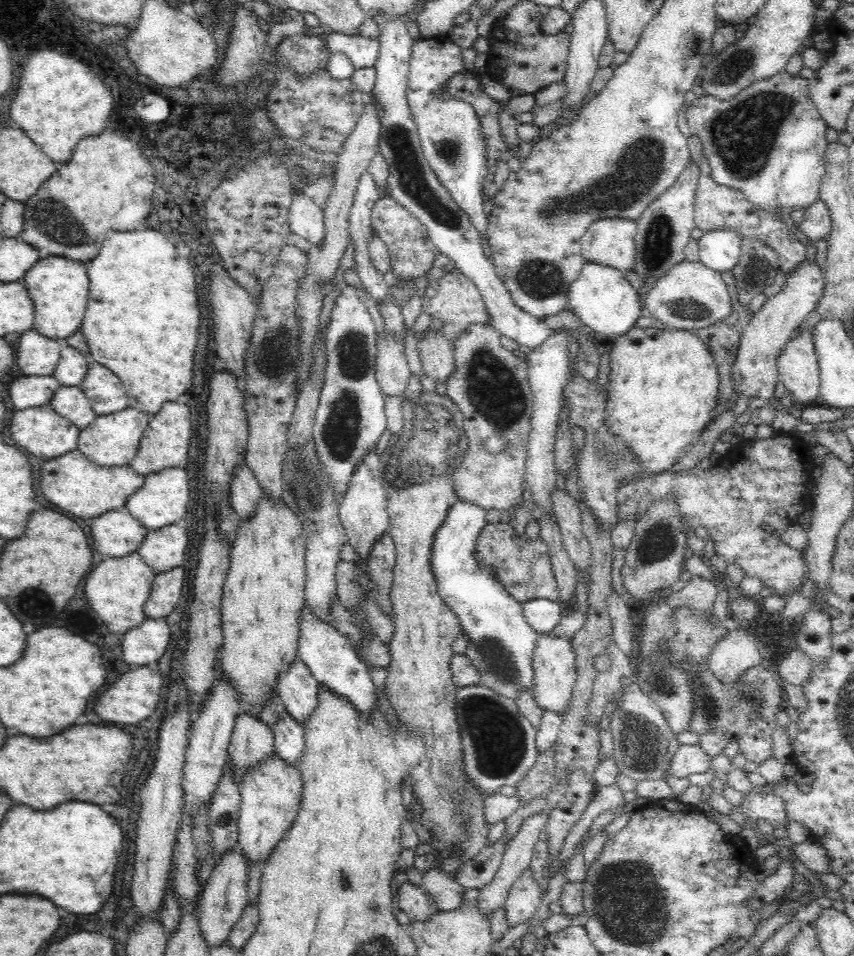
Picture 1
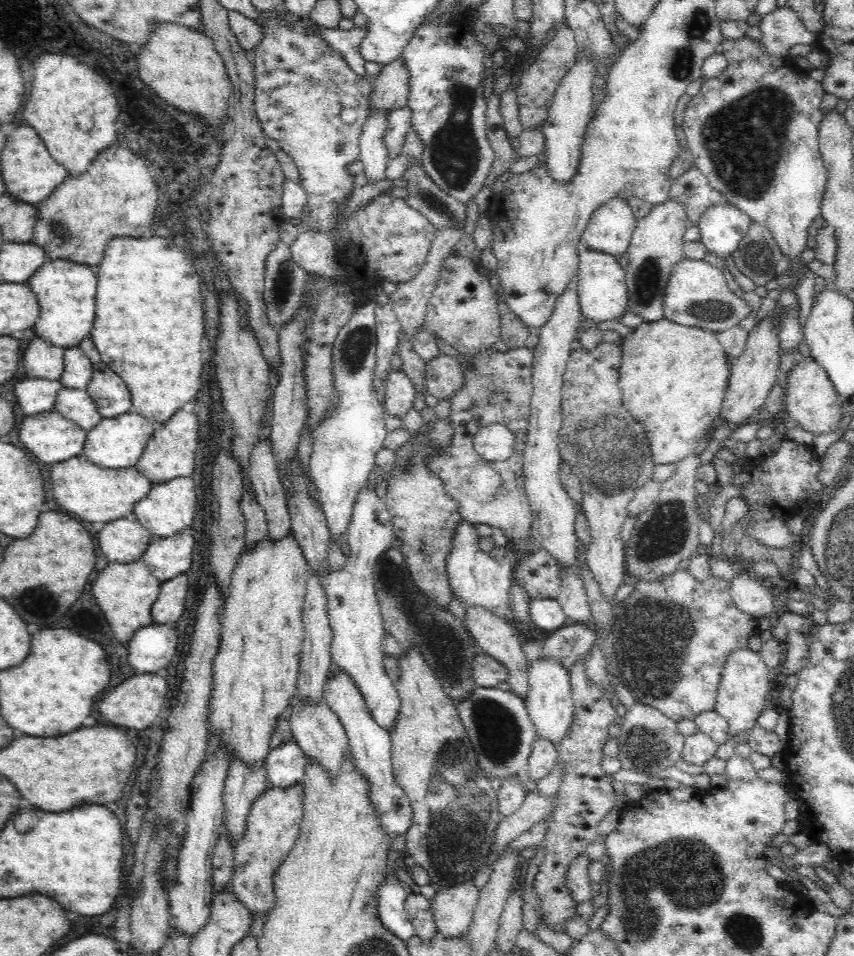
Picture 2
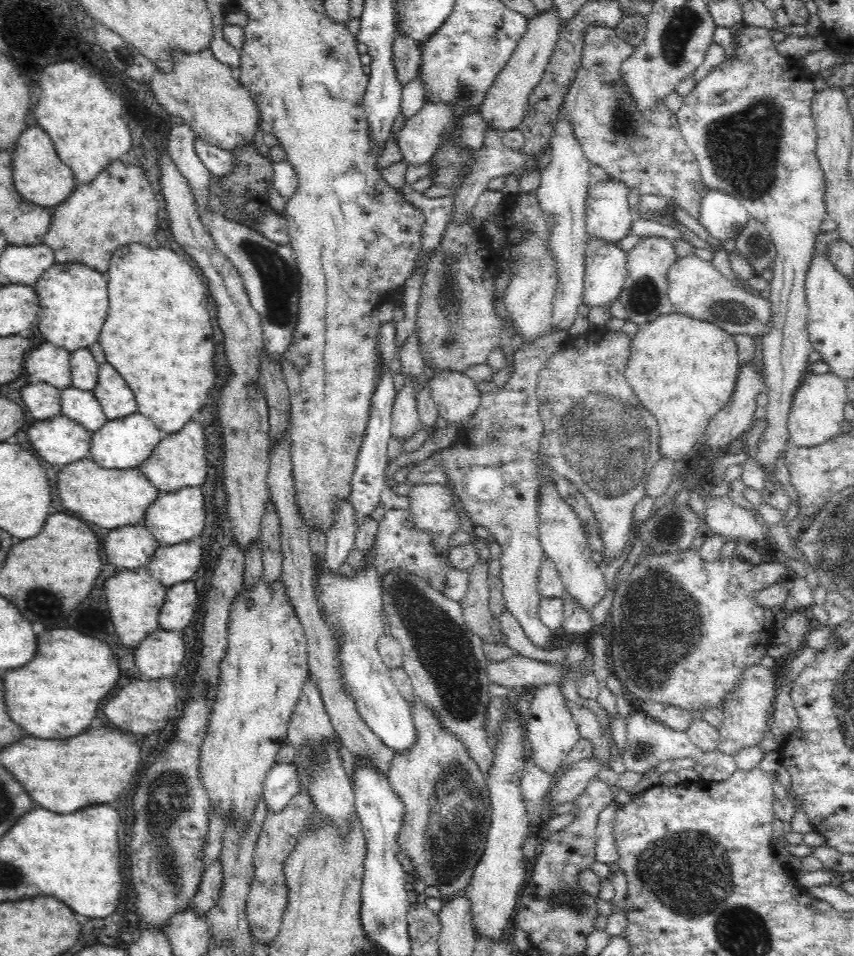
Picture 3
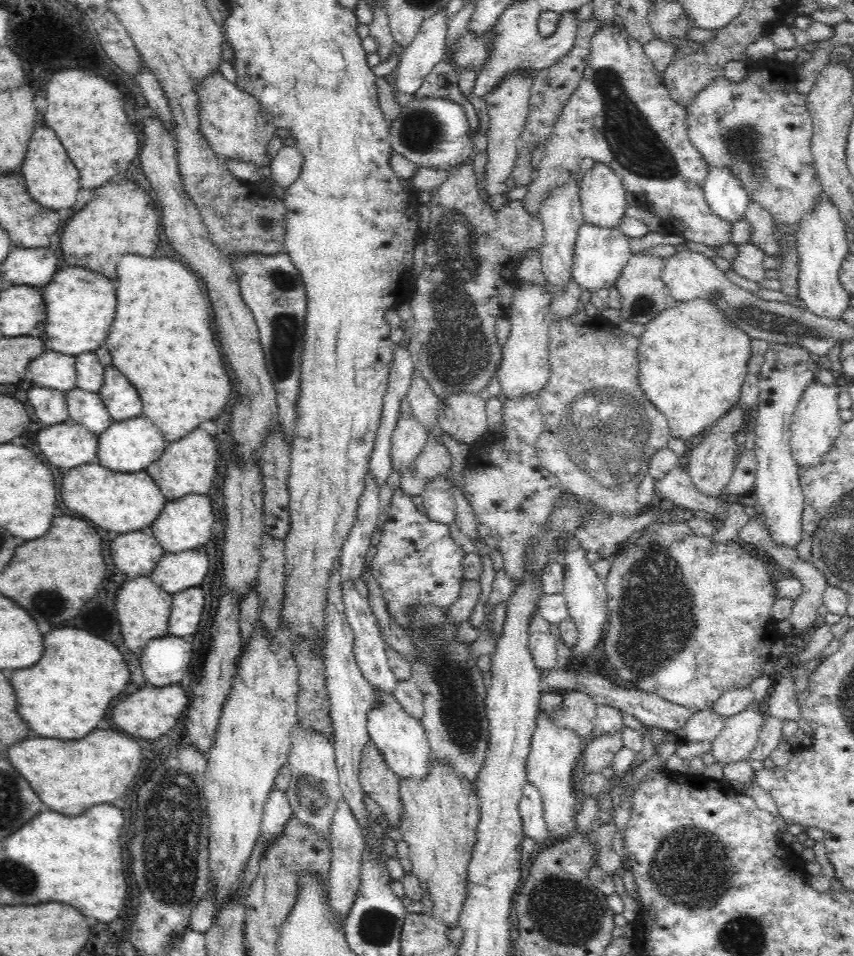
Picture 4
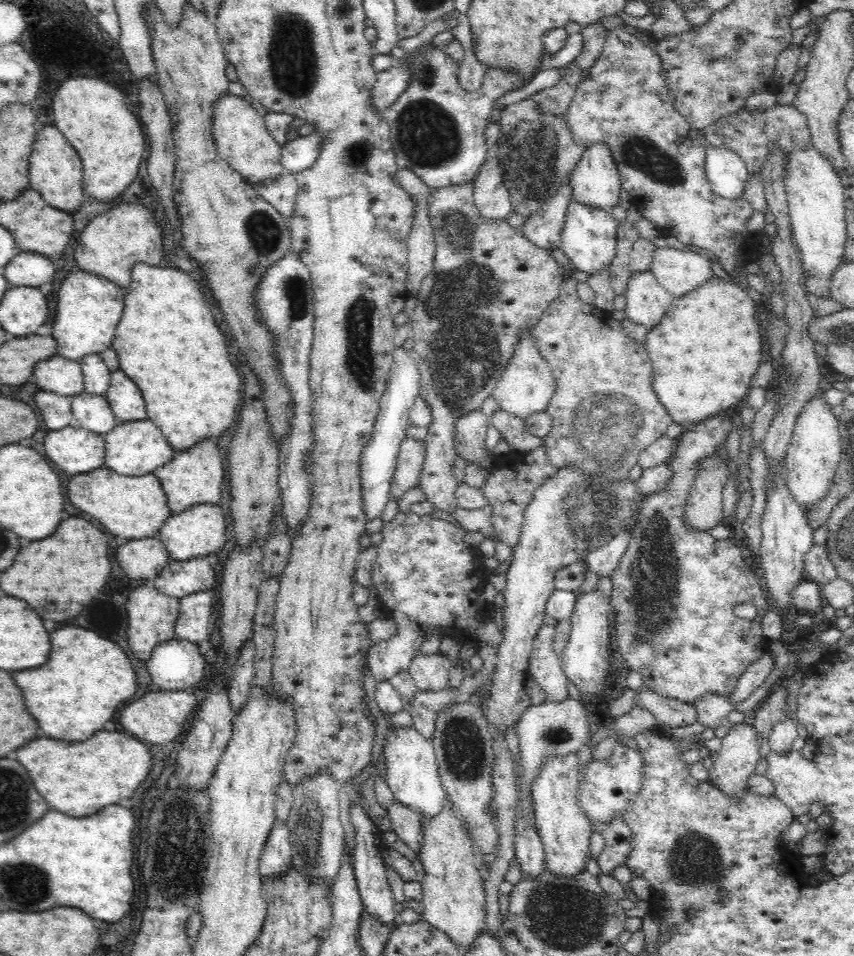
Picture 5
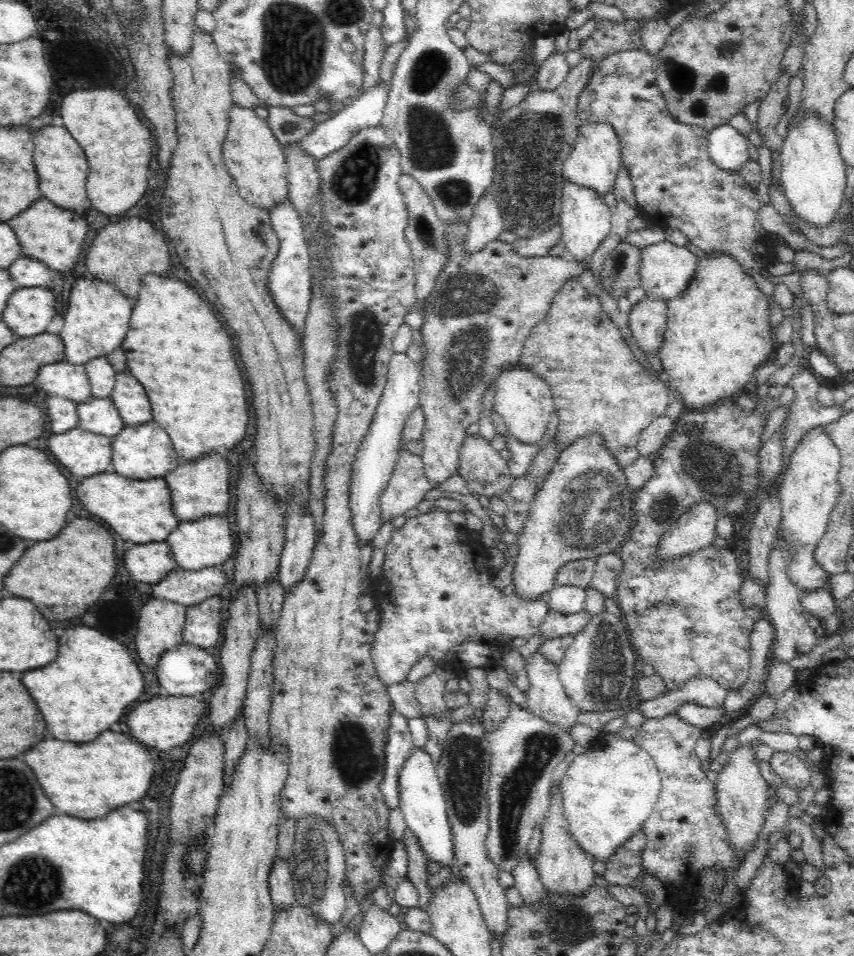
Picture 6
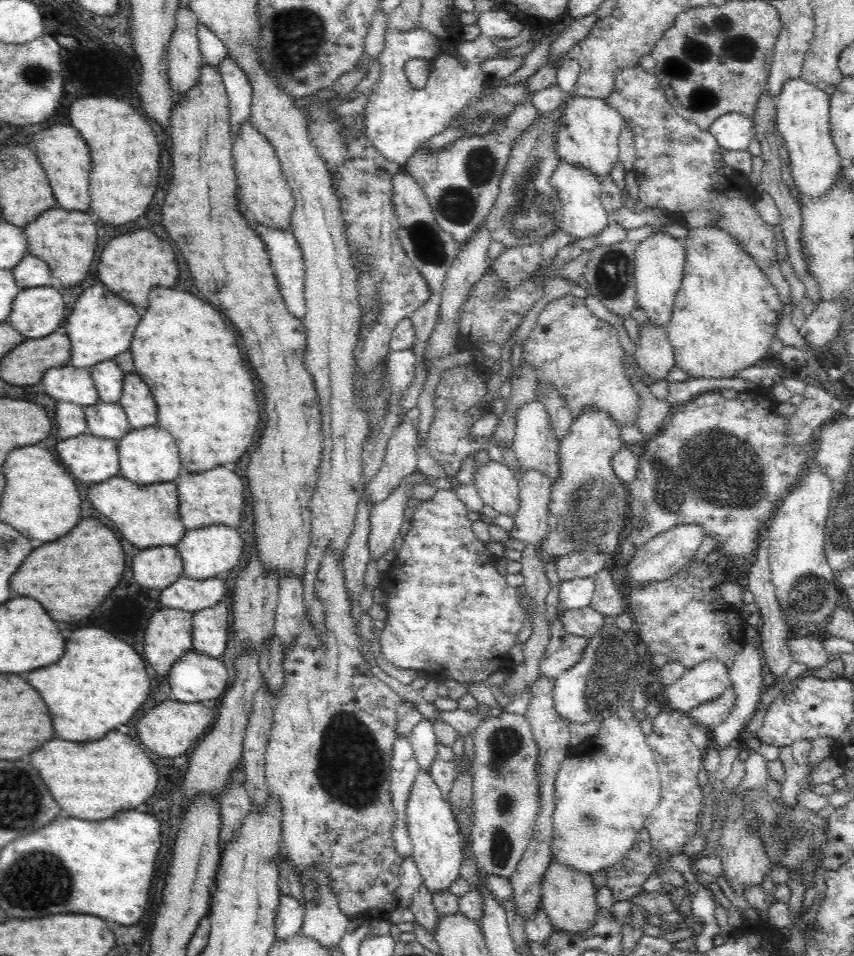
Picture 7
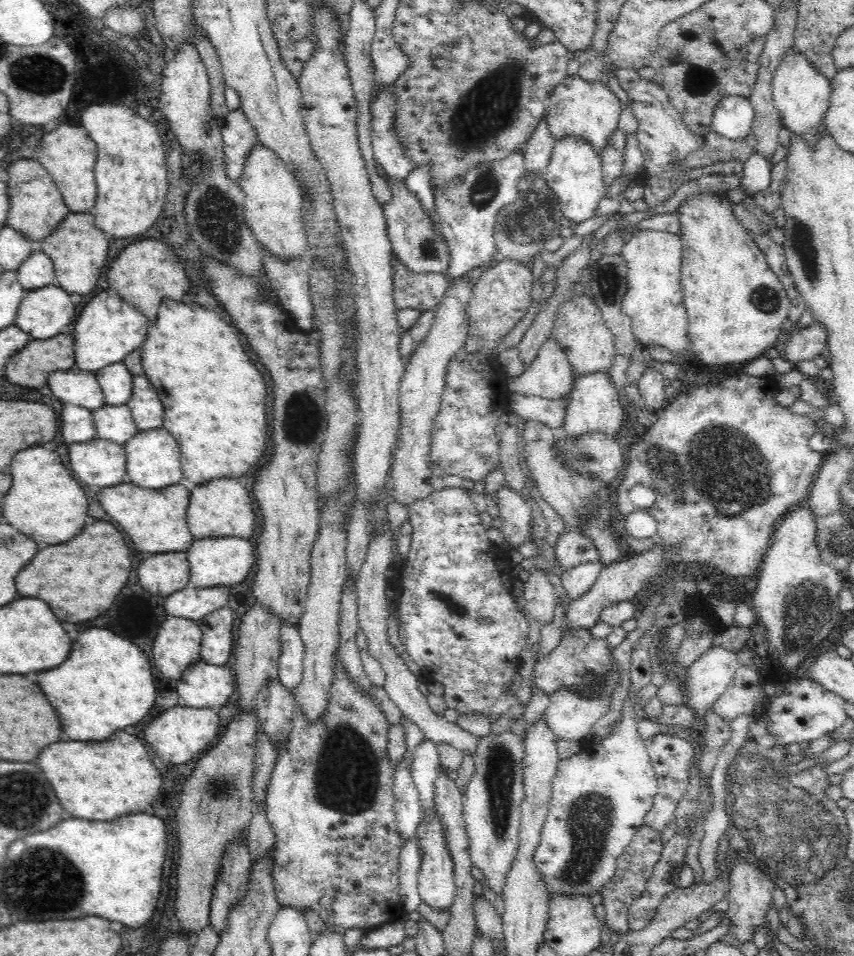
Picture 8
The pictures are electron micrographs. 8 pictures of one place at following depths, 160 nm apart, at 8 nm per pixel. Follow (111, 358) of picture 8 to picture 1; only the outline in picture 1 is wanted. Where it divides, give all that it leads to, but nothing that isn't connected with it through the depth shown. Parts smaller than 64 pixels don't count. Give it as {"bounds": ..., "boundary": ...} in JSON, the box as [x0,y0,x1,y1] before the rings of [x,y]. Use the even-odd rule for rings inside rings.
{"bounds":[22,256,89,342],"boundary":[[[48,256],[39,258],[22,276],[22,283],[35,306],[33,329],[36,332],[62,342],[79,330],[87,308],[89,280],[86,265],[85,262],[61,256]]]}

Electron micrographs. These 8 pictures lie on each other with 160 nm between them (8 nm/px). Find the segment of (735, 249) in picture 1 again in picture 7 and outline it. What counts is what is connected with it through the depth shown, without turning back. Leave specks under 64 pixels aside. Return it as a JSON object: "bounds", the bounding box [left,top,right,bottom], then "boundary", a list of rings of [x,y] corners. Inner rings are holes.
{"bounds":[709,113,754,151],"boundary":[[[724,113],[709,126],[716,144],[724,151],[748,151],[754,130],[752,121],[738,113]]]}

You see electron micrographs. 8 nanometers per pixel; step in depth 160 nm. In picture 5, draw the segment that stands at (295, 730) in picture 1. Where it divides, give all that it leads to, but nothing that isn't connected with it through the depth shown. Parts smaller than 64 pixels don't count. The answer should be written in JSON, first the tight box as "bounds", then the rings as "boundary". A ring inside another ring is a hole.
{"bounds":[258,818,291,878],"boundary":[[[274,818],[274,824],[268,832],[267,840],[264,840],[258,860],[258,872],[263,878],[270,878],[276,874],[282,874],[291,860],[291,840],[289,826],[283,820]]]}

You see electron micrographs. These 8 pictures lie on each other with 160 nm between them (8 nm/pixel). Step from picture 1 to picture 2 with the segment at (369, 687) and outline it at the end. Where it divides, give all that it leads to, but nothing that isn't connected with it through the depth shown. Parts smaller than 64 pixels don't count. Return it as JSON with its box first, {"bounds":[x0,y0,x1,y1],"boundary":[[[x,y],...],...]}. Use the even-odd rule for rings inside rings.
{"bounds":[323,664,413,840],"boundary":[[[334,664],[331,667],[323,688],[325,689],[324,700],[335,712],[336,717],[346,730],[349,754],[351,754],[355,770],[359,774],[363,774],[368,783],[371,783],[370,799],[380,812],[380,827],[383,828],[388,839],[393,840],[398,834],[404,834],[410,828],[413,821],[413,808],[403,789],[396,785],[392,777],[390,734],[374,721],[362,693],[356,688],[356,683],[338,665]]]}

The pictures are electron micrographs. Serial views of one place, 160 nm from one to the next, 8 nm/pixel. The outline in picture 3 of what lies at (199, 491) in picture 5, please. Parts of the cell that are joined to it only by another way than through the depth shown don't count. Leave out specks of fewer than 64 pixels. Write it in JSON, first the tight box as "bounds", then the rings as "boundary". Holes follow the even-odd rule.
{"bounds":[137,419,206,492],"boundary":[[[195,419],[188,420],[178,432],[162,436],[153,454],[139,464],[137,469],[147,476],[159,492],[174,492],[184,486],[200,486],[206,478],[205,444],[202,422]]]}

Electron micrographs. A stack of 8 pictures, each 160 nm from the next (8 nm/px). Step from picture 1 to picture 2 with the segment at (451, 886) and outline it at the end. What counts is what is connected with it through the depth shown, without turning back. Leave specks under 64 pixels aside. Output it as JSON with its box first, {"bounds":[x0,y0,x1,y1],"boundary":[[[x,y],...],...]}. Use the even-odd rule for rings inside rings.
{"bounds":[430,880,479,938],"boundary":[[[470,880],[452,887],[433,887],[435,895],[430,901],[437,930],[446,938],[465,936],[472,922],[479,888]]]}

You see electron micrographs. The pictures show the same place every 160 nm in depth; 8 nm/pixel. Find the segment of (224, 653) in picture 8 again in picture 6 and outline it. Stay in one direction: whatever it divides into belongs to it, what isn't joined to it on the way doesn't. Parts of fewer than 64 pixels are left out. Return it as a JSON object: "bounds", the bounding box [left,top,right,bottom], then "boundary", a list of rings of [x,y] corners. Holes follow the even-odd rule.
{"bounds":[182,594,222,651],"boundary":[[[220,594],[210,596],[200,604],[187,607],[186,620],[182,630],[182,638],[184,643],[193,644],[193,646],[200,647],[211,651],[214,649],[218,638],[220,638],[220,622],[222,622],[222,615],[220,608],[222,608],[222,599]]]}

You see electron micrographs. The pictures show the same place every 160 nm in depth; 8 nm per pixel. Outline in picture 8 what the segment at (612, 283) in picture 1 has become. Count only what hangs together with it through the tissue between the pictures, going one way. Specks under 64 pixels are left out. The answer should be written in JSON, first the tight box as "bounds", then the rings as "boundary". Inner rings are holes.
{"bounds":[545,136,606,225],"boundary":[[[564,136],[553,141],[545,176],[548,187],[556,194],[564,218],[579,225],[596,216],[600,200],[606,195],[604,177],[600,155],[584,139]]]}

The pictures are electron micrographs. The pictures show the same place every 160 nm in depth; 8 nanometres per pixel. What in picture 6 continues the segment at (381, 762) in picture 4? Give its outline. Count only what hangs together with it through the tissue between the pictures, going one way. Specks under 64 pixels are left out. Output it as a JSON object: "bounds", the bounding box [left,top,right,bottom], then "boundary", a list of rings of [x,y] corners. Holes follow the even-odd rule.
{"bounds":[402,827,432,910],"boundary":[[[409,827],[404,830],[402,845],[404,845],[408,857],[407,879],[413,882],[413,885],[417,888],[419,907],[426,910],[428,900],[432,898],[432,891],[430,891],[426,883],[429,876],[426,871],[426,862],[428,862],[427,856],[424,855],[420,843],[417,842],[417,839],[413,836],[413,832],[409,830]]]}

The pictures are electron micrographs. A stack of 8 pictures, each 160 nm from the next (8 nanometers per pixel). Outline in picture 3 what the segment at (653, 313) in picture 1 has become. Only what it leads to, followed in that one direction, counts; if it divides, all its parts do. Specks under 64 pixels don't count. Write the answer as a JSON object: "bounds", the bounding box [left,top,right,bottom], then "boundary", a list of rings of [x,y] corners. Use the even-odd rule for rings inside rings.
{"bounds":[667,256,772,336],"boundary":[[[698,256],[679,258],[669,268],[667,281],[667,295],[674,313],[684,316],[684,312],[692,312],[692,316],[700,316],[700,321],[715,324],[732,336],[764,336],[769,332],[769,323],[772,320],[770,300],[755,296],[742,287],[730,283],[716,270],[711,261],[706,262]]]}

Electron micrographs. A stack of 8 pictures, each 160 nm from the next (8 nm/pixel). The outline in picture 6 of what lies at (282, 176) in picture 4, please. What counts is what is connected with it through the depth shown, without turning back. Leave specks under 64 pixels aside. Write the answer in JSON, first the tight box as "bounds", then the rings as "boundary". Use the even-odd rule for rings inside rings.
{"bounds":[297,79,391,161],"boundary":[[[378,79],[377,82],[374,82],[368,90],[365,90],[349,105],[346,105],[342,110],[330,116],[330,118],[326,118],[326,120],[316,124],[316,126],[310,130],[310,134],[304,136],[304,138],[297,143],[300,149],[302,149],[302,152],[304,152],[304,155],[308,155],[308,157],[319,161],[334,152],[334,150],[342,148],[358,130],[380,125],[390,87],[391,80],[390,82],[383,82],[383,80]]]}

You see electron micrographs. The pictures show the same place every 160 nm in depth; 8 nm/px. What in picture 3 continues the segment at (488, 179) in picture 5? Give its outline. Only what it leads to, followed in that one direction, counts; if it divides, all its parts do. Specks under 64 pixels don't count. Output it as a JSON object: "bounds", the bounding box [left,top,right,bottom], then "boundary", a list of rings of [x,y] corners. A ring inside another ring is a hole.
{"bounds":[481,4,561,133],"boundary":[[[554,4],[548,10],[537,12],[527,19],[526,32],[519,40],[510,60],[504,65],[494,84],[488,89],[484,102],[481,104],[481,115],[489,124],[494,124],[500,133],[503,130],[518,128],[518,124],[528,106],[528,94],[538,84],[542,72],[555,51],[556,40],[559,40],[561,28],[558,9]]]}

